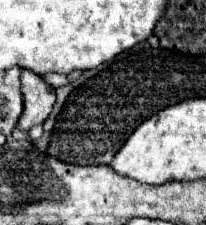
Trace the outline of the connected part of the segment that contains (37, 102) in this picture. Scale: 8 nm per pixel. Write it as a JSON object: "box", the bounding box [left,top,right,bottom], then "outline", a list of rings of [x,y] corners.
{"box":[19,69,55,131],"outline":[[[23,69],[21,73],[21,93],[25,99],[23,115],[19,119],[19,129],[27,131],[29,127],[43,123],[53,105],[55,105],[55,89],[43,81],[43,77],[35,75],[33,71]]]}

